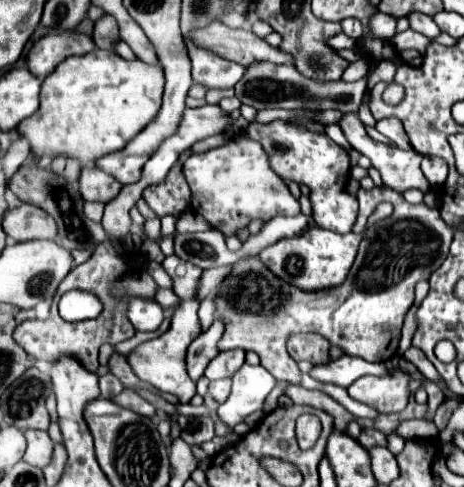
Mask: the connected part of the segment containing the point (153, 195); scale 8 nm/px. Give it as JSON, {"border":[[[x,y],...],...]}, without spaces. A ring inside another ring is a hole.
{"border":[[[177,161],[161,183],[155,183],[153,187],[145,187],[141,195],[147,201],[147,205],[157,213],[157,217],[179,215],[189,209],[191,191],[189,185],[185,183],[181,167],[183,165]]]}

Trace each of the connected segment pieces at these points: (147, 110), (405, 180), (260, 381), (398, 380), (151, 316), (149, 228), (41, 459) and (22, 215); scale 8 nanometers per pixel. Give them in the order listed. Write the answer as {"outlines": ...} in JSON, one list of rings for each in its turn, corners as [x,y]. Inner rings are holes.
{"outlines":[[[[93,49],[81,57],[75,55],[65,59],[61,67],[45,77],[41,85],[41,107],[29,119],[17,125],[17,133],[29,141],[35,159],[41,159],[43,155],[51,159],[55,159],[57,155],[69,155],[85,167],[95,163],[103,155],[125,147],[125,143],[129,143],[143,127],[147,127],[157,117],[157,111],[161,109],[163,85],[165,75],[161,63],[151,65],[137,59],[127,61],[113,51]]],[[[343,115],[343,119],[339,121],[339,125],[341,125],[341,129],[343,129],[347,141],[351,143],[351,147],[357,149],[357,151],[361,151],[365,157],[369,157],[369,159],[373,161],[373,167],[381,173],[381,179],[383,179],[383,183],[385,183],[387,187],[391,187],[391,189],[395,189],[395,191],[399,191],[399,193],[403,193],[405,189],[411,189],[411,187],[421,189],[423,193],[429,191],[431,185],[429,185],[429,181],[425,179],[425,175],[421,173],[421,169],[419,169],[419,163],[421,163],[423,157],[421,157],[417,151],[413,151],[413,149],[403,151],[403,149],[397,149],[397,147],[391,147],[391,145],[373,141],[373,139],[365,133],[365,127],[363,127],[363,123],[361,123],[361,119],[359,119],[357,115]]],[[[243,365],[233,375],[233,389],[225,403],[219,405],[217,415],[219,419],[233,429],[237,423],[241,423],[247,415],[259,411],[263,407],[265,397],[275,387],[277,379],[261,365]]],[[[395,369],[383,377],[359,377],[349,385],[349,395],[365,405],[377,405],[380,413],[399,413],[407,407],[411,391],[409,373]]],[[[131,299],[127,317],[137,331],[155,331],[163,321],[163,309],[155,301]]],[[[149,219],[149,221],[145,221],[145,225],[143,225],[143,239],[159,241],[159,237],[161,237],[159,219]]],[[[27,429],[25,437],[27,437],[27,451],[23,455],[23,461],[37,467],[37,469],[45,469],[51,463],[55,443],[47,435],[47,431]]],[[[23,203],[21,207],[9,209],[3,219],[5,233],[15,241],[31,241],[31,239],[55,239],[57,225],[51,215],[43,209]]]]}

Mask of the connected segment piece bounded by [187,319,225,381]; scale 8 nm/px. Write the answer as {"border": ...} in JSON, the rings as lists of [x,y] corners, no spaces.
{"border":[[[217,319],[201,337],[197,337],[191,343],[191,347],[187,351],[187,371],[193,381],[197,381],[203,375],[209,361],[219,353],[217,343],[219,343],[223,331],[225,331],[225,323],[221,323],[221,319]]]}

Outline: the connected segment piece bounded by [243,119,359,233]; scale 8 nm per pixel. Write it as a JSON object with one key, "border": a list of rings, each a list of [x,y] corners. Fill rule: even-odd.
{"border":[[[271,121],[271,123],[249,123],[243,133],[245,137],[261,143],[269,157],[271,169],[283,181],[297,181],[311,189],[311,205],[313,205],[313,219],[319,227],[349,233],[358,214],[358,201],[356,196],[346,190],[349,181],[349,155],[339,145],[331,143],[325,133],[313,133],[303,127],[297,127],[287,121]]]}

